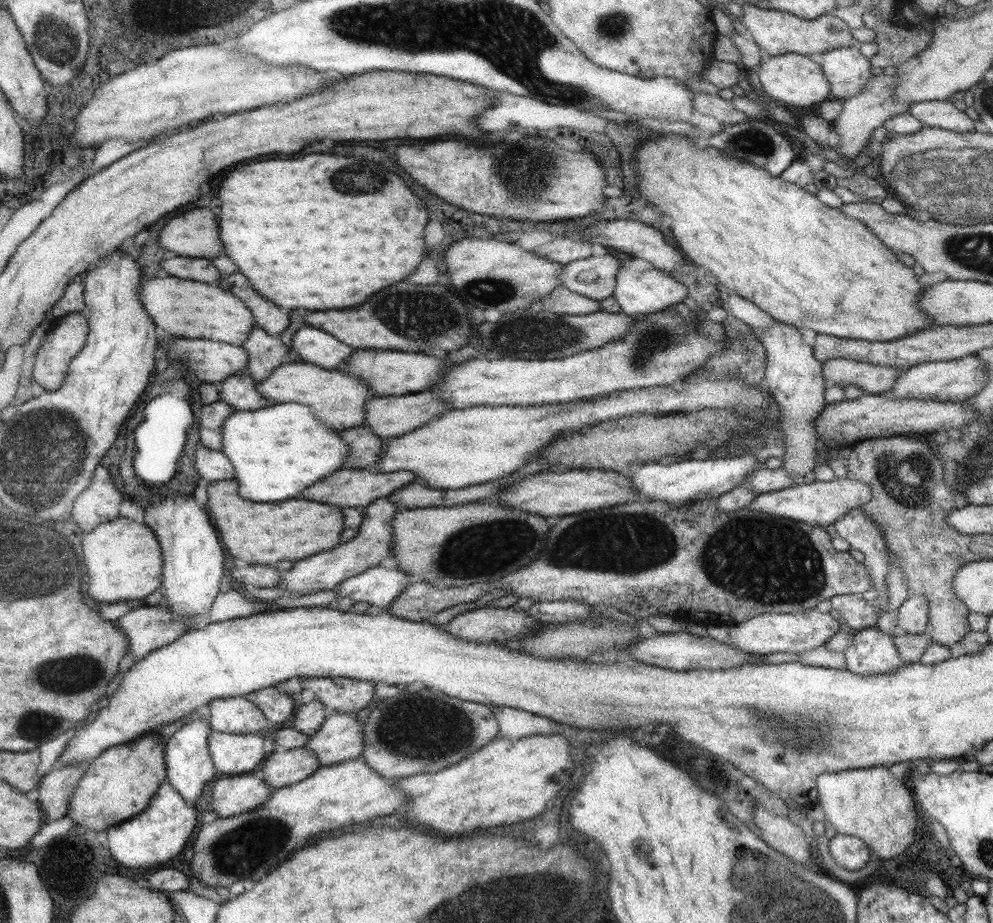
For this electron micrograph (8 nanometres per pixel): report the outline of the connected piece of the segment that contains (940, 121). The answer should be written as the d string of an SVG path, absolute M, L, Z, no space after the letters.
M953 100L914 102L909 105L907 113L925 127L942 128L959 133L974 130L974 122L963 111L953 106Z

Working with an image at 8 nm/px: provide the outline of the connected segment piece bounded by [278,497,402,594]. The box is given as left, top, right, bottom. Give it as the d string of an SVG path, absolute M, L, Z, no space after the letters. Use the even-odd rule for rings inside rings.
M388 497L376 498L364 509L364 516L351 540L312 554L309 558L292 561L291 568L280 572L278 586L293 594L311 594L320 590L333 590L339 581L378 565L383 558L392 556L391 517L402 506L396 506Z

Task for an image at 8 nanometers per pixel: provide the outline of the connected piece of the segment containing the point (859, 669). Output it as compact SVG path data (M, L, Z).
M875 627L855 632L843 656L846 669L863 677L889 674L905 664L897 654L893 635L884 634Z

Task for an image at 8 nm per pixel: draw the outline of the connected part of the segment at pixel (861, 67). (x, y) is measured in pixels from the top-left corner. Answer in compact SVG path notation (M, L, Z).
M858 45L834 48L821 54L821 70L835 99L846 99L864 88L871 74L870 59L859 53Z

